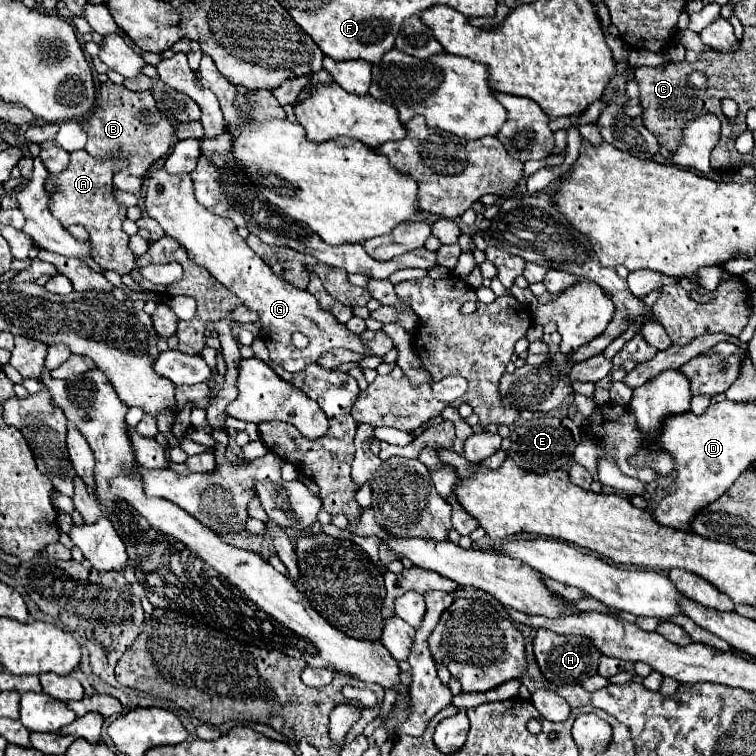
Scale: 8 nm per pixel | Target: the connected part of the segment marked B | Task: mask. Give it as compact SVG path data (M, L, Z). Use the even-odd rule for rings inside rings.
M113 81L101 83L97 109L81 125L89 133L89 139L85 145L87 153L91 153L93 157L111 157L115 151L119 151L121 155L129 157L129 161L131 161L129 169L113 175L113 187L121 189L121 191L129 191L129 193L137 193L141 189L141 179L143 179L145 171L149 169L149 165L153 161L157 161L171 149L175 131L177 131L173 125L173 119L169 119L165 115L157 115L157 105L155 105L151 91L135 93L135 91L129 91L125 85L117 85ZM141 109L151 111L149 125L143 125L139 121Z

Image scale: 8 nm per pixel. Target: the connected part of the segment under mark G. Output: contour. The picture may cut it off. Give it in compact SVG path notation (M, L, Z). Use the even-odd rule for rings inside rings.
M155 169L149 175L145 209L149 217L153 217L169 237L177 239L187 249L189 257L197 265L203 265L219 283L231 289L247 305L247 309L259 315L261 339L267 343L269 357L273 363L279 363L285 371L303 371L307 365L317 363L321 355L337 347L359 351L359 355L363 357L369 355L363 349L361 339L347 331L347 327L341 325L331 313L323 311L311 293L301 291L289 285L287 281L279 279L271 271L271 267L245 243L231 219L217 217L211 211L207 211L201 203L197 203L193 195L193 183L187 173L171 175L165 169ZM293 331L301 331L309 337L309 345L303 351L291 343Z

